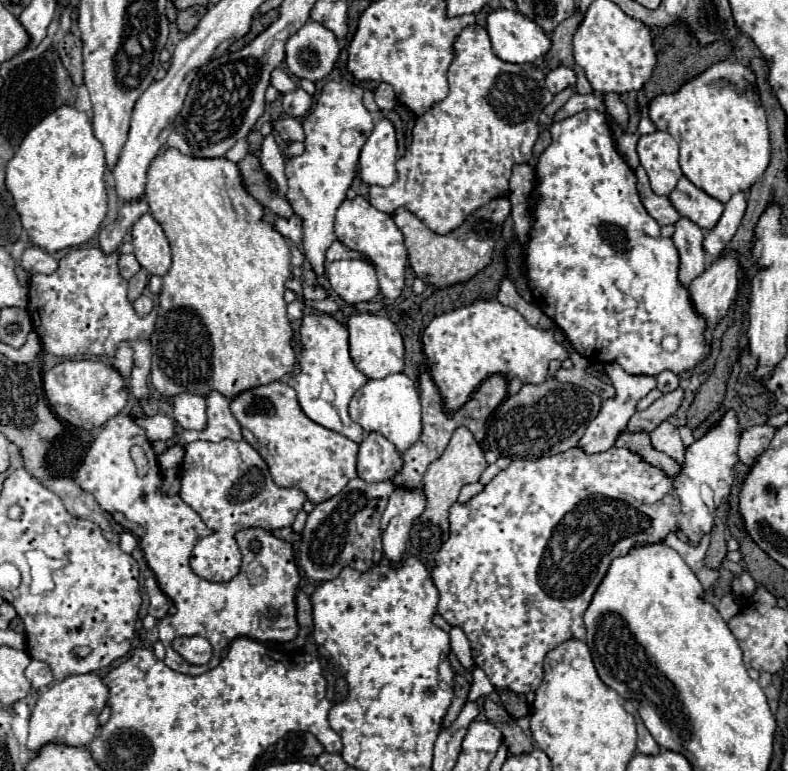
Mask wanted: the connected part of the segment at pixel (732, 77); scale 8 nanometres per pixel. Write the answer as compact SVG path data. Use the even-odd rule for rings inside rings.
M715 63L677 93L655 97L649 105L649 117L657 129L679 137L683 175L721 203L727 203L737 191L747 191L769 165L771 145L765 111L755 93L755 75L741 63Z

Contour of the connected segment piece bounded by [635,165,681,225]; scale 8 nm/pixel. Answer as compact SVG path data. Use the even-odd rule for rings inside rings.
M639 165L637 171L637 191L639 191L639 197L641 197L641 203L645 205L647 213L659 223L659 225L669 225L669 223L675 223L681 215L677 213L677 209L671 205L669 197L661 197L661 195L655 195L649 187L649 179L645 175L645 169Z

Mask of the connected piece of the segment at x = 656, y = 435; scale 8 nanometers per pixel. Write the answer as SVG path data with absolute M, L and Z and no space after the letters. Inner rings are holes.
M663 421L655 431L651 431L651 445L675 459L677 463L685 461L685 445L679 437L679 429L667 421Z

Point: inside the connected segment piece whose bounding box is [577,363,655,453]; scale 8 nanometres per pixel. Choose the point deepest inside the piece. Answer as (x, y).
(602, 433)

